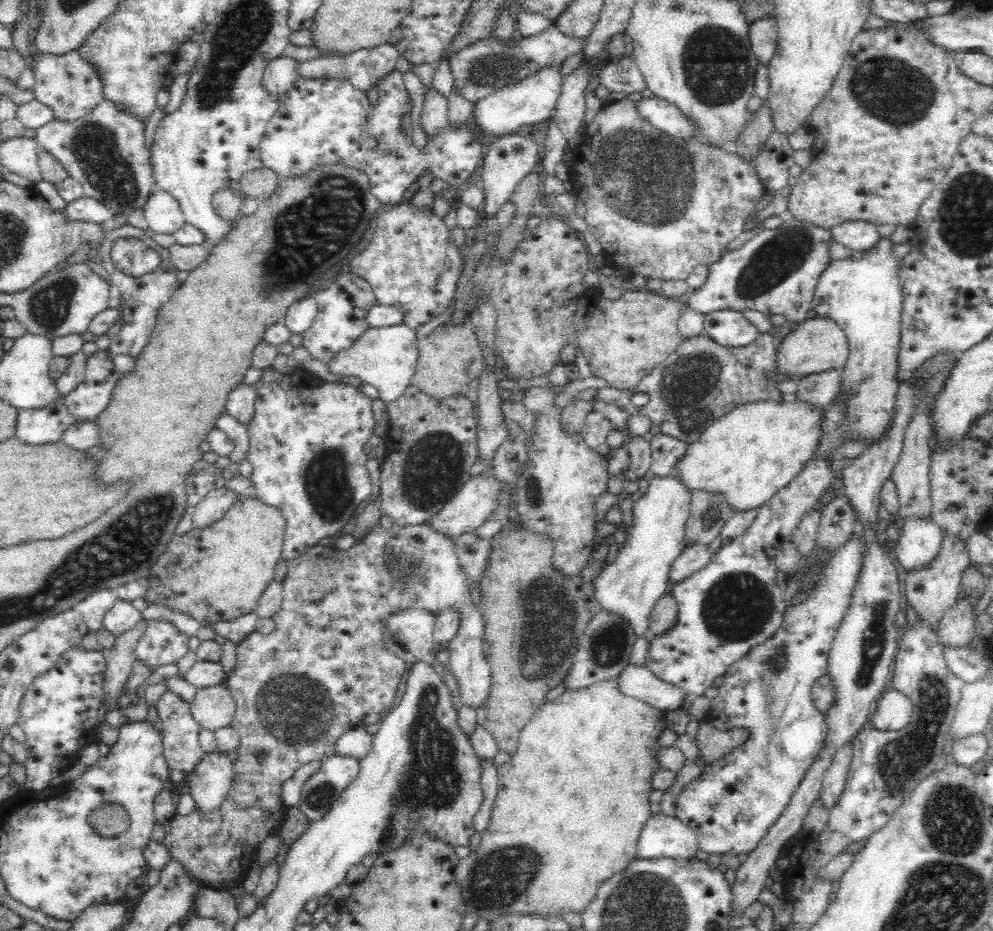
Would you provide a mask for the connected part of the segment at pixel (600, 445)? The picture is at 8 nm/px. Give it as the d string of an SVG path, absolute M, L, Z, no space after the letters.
M590 409L580 433L593 451L599 452L602 456L608 456L613 448L607 443L607 436L608 432L615 430L615 428L615 422L608 420L602 413Z

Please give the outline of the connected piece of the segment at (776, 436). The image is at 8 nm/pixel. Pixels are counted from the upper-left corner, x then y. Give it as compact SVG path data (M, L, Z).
M792 398L787 402L743 404L711 422L696 440L687 443L673 475L690 492L703 490L723 496L735 512L759 508L783 489L812 456L823 410Z

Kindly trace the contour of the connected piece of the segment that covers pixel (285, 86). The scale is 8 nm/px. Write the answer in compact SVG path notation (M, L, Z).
M280 55L269 60L268 67L262 80L262 85L270 93L279 96L294 87L296 80L301 77L299 61L290 56Z

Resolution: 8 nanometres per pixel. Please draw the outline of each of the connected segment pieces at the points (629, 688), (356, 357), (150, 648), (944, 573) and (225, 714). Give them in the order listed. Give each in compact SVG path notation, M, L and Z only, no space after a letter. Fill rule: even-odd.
M628 663L613 680L622 695L642 700L664 712L686 707L691 701L686 695L682 695L677 687L658 681L658 678L642 665Z
M404 323L391 324L380 328L368 327L356 337L350 348L332 355L329 369L342 376L356 376L364 383L372 384L379 390L380 400L386 404L396 400L409 387L415 371L418 356L418 341L415 331Z
M164 618L164 620L148 620L147 630L144 632L137 642L134 656L135 660L149 666L153 673L159 666L165 664L175 664L177 660L180 660L186 652L188 652L188 642L190 637L183 634L178 628L170 623L170 620Z
M944 534L942 542L943 548L940 549L940 555L936 561L926 568L921 568L920 571L907 573L906 582L904 582L906 595L903 598L906 604L916 611L918 620L922 621L924 625L928 625L930 631L934 631L934 633L937 633L943 615L960 598L962 572L971 565L966 544L962 540Z
M224 683L198 690L191 702L191 715L204 730L231 726L235 714L236 701Z

